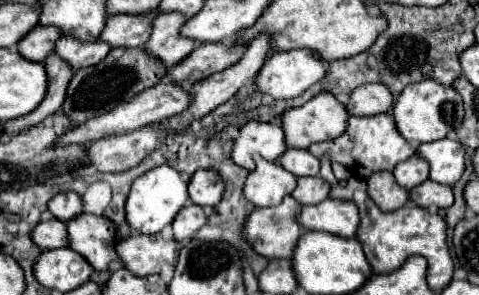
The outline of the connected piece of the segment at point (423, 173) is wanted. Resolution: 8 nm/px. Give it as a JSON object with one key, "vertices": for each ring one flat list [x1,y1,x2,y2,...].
{"vertices":[[412,156,410,160,398,164,392,174,394,174,398,186,410,190,410,188,422,184,424,180,428,180,428,166,426,166,426,160]]}

